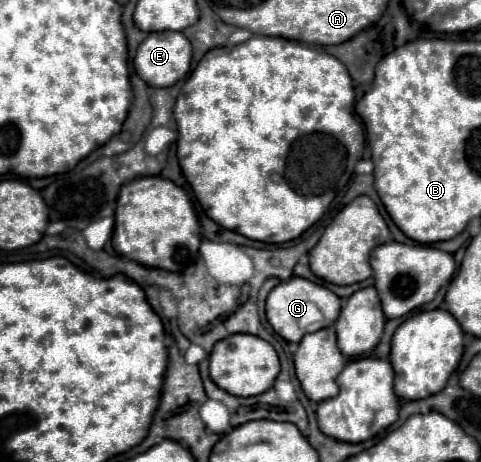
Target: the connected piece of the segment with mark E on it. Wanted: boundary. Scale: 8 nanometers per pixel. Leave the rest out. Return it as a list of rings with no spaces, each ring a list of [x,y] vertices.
[[[153,32],[139,44],[133,66],[149,86],[173,86],[189,74],[191,44],[183,32]]]

